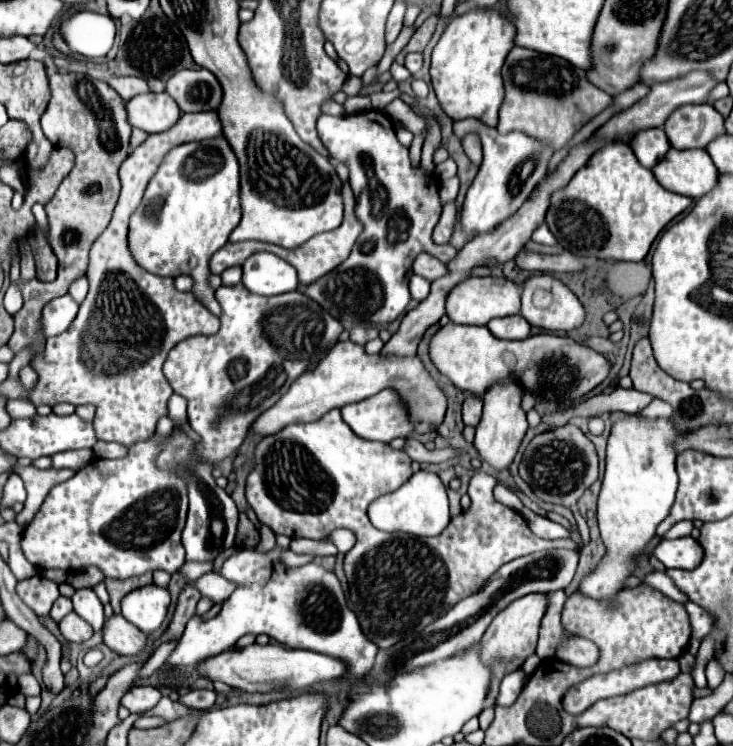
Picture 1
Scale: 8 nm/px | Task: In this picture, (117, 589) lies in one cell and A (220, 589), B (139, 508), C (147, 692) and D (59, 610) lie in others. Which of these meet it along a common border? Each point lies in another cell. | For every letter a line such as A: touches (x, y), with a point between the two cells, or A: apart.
A: apart
B: touches (129, 577)
C: apart
D: apart

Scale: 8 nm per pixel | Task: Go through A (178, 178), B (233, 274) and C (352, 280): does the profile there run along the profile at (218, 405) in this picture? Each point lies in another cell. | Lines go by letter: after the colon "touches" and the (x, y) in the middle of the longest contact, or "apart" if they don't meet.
A: touches (217, 302)
B: touches (231, 285)
C: touches (322, 307)

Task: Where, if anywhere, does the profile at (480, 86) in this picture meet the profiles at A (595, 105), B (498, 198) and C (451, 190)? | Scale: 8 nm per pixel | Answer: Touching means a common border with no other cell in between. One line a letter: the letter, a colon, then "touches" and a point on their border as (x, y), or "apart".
A: touches (503, 85)
B: touches (479, 120)
C: apart

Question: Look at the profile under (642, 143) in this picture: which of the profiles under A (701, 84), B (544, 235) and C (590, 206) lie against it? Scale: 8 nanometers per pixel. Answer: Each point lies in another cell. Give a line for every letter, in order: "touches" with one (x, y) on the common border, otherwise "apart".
A: touches (649, 127)
B: apart
C: touches (637, 158)

